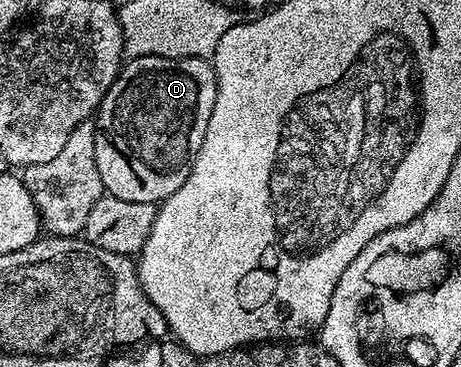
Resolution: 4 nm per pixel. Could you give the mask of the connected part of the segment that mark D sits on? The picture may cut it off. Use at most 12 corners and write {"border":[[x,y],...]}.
{"border":[[134,57],[95,114],[108,196],[166,201],[217,98],[204,57]]}

